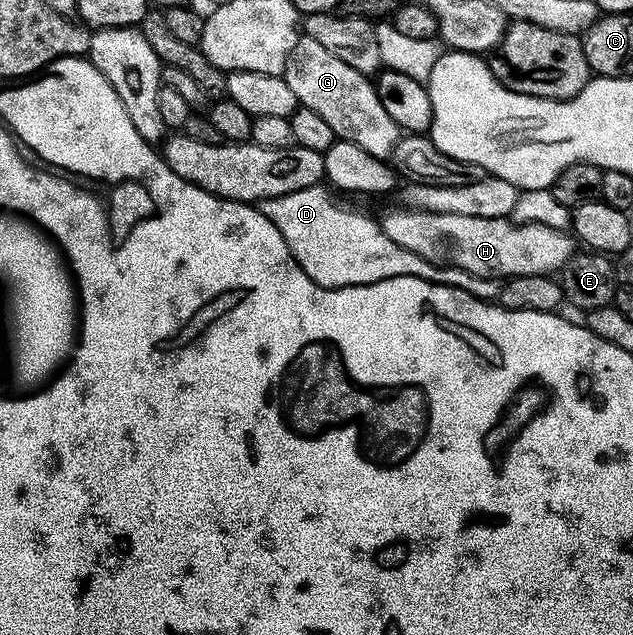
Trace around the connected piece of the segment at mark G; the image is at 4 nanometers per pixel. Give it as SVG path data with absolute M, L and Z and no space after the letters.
M305 35L296 42L294 51L290 51L282 75L286 79L286 83L290 83L290 91L294 91L297 102L303 108L315 111L335 131L339 140L358 143L358 147L362 147L362 151L366 151L375 157L391 158L394 147L400 142L402 130L396 126L394 119L390 119L386 107L382 107L382 103L376 94L376 86L367 76L360 74L349 64L344 63L338 55L326 51L326 48L322 47L317 40Z

